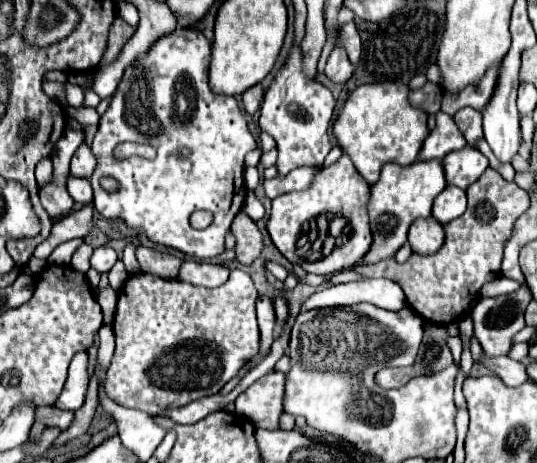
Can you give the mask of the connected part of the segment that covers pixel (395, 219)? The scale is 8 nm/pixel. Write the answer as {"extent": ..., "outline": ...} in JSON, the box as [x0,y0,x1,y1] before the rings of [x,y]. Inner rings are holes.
{"extent":[348,161,446,269],"outline":[[[416,161],[408,167],[400,165],[384,165],[380,179],[376,185],[370,187],[370,201],[368,201],[368,217],[370,217],[370,229],[372,229],[372,245],[368,253],[354,263],[348,269],[356,269],[360,265],[372,265],[382,259],[394,257],[394,253],[406,243],[406,233],[412,221],[430,217],[434,197],[446,187],[442,161]]]}

